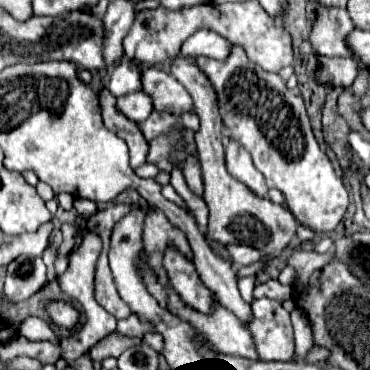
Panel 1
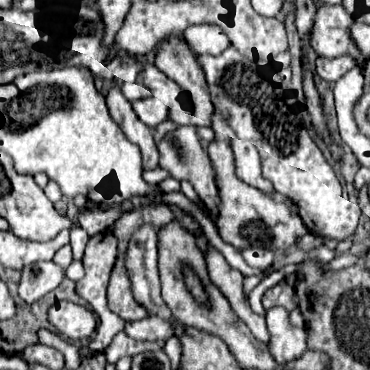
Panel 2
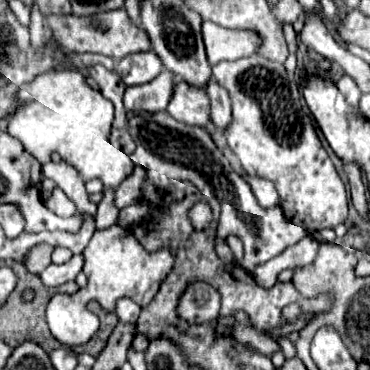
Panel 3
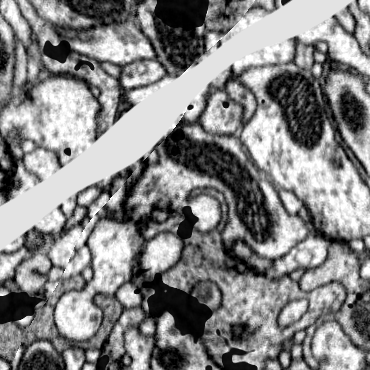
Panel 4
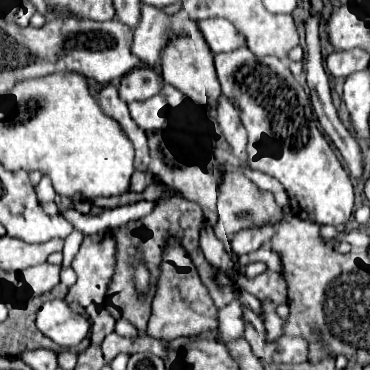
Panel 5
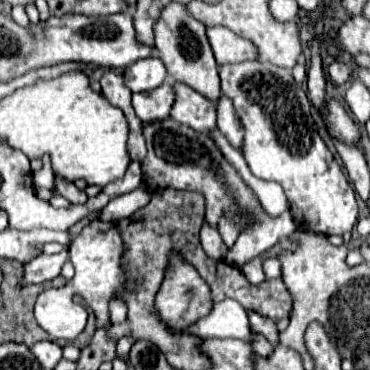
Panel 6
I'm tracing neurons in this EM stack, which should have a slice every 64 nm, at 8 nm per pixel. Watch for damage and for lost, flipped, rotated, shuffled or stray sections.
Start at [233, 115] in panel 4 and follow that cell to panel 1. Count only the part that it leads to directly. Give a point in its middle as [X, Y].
[168, 96]

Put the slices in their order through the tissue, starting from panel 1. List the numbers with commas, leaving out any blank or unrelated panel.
1, 2, 5, 6, 3, 4

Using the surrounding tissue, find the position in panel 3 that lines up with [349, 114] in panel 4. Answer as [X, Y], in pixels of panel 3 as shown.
[330, 113]

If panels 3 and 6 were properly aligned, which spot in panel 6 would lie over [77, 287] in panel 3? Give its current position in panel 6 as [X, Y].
[67, 281]

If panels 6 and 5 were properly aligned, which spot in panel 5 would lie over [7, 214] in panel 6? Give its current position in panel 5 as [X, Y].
[8, 223]

